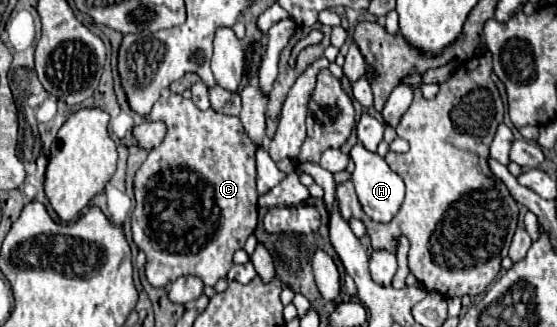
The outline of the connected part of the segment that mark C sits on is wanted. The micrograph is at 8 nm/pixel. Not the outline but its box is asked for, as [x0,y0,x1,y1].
[131,95,257,287]

